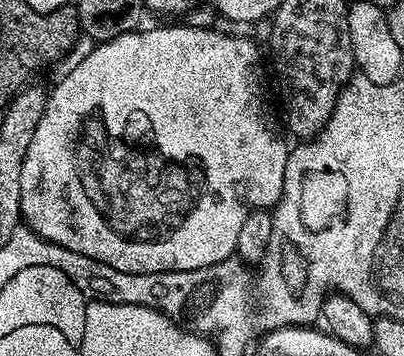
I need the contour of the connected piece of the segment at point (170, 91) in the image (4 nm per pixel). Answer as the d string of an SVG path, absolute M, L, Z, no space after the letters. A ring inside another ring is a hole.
M188 23L162 25L159 29L146 28L95 44L88 59L71 64L70 74L54 90L49 90L46 110L32 135L20 174L21 220L44 239L60 247L68 247L68 251L88 255L88 259L108 263L108 267L116 267L116 271L179 273L211 267L235 256L240 227L251 209L269 210L278 204L282 197L284 167L288 163L290 149L282 138L283 130L280 125L278 130L270 114L270 105L262 90L262 77L258 74L258 49L248 38L217 33L213 27L197 29Z

